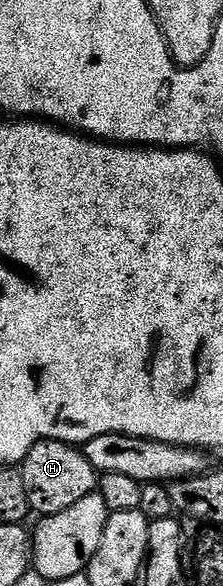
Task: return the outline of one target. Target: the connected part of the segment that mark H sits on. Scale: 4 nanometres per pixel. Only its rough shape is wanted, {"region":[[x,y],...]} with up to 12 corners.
{"region":[[40,441],[19,466],[41,518],[97,492],[75,444]]}

